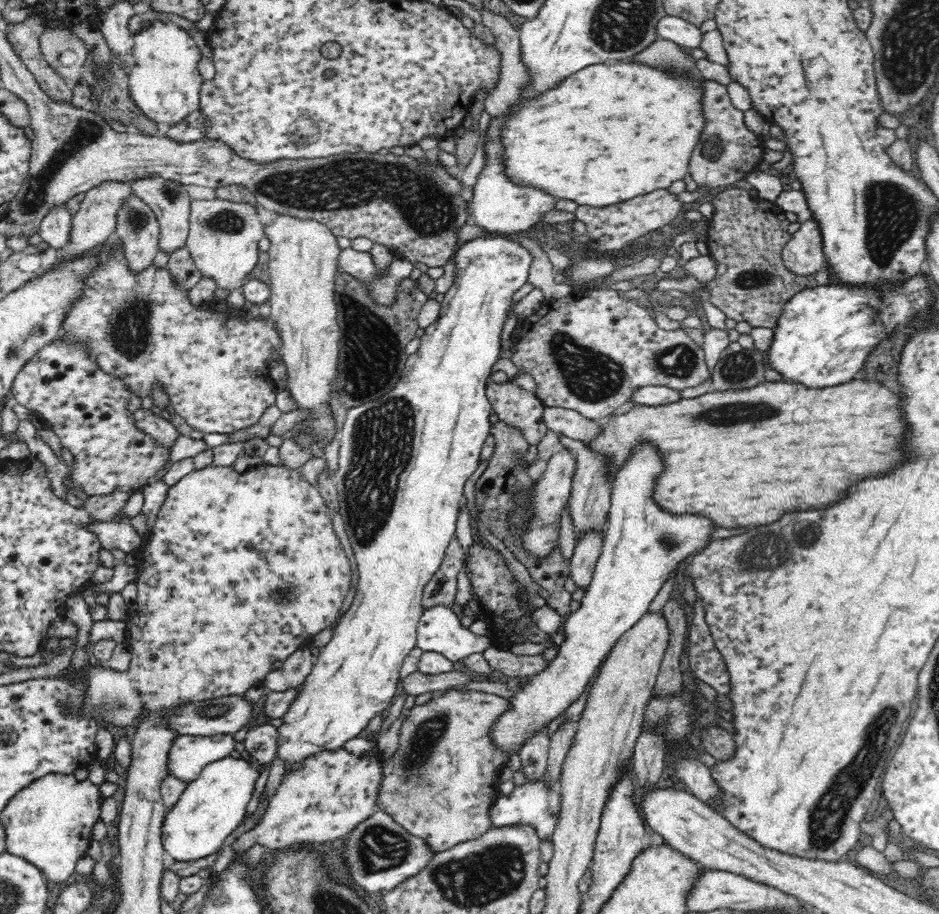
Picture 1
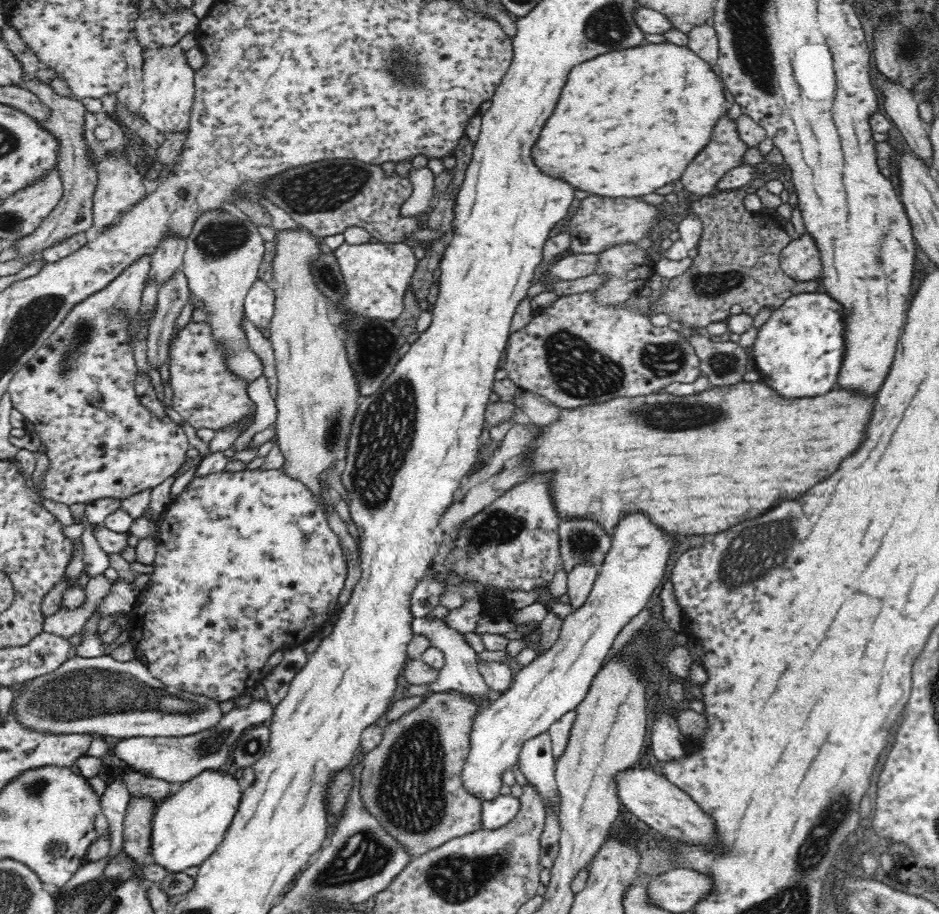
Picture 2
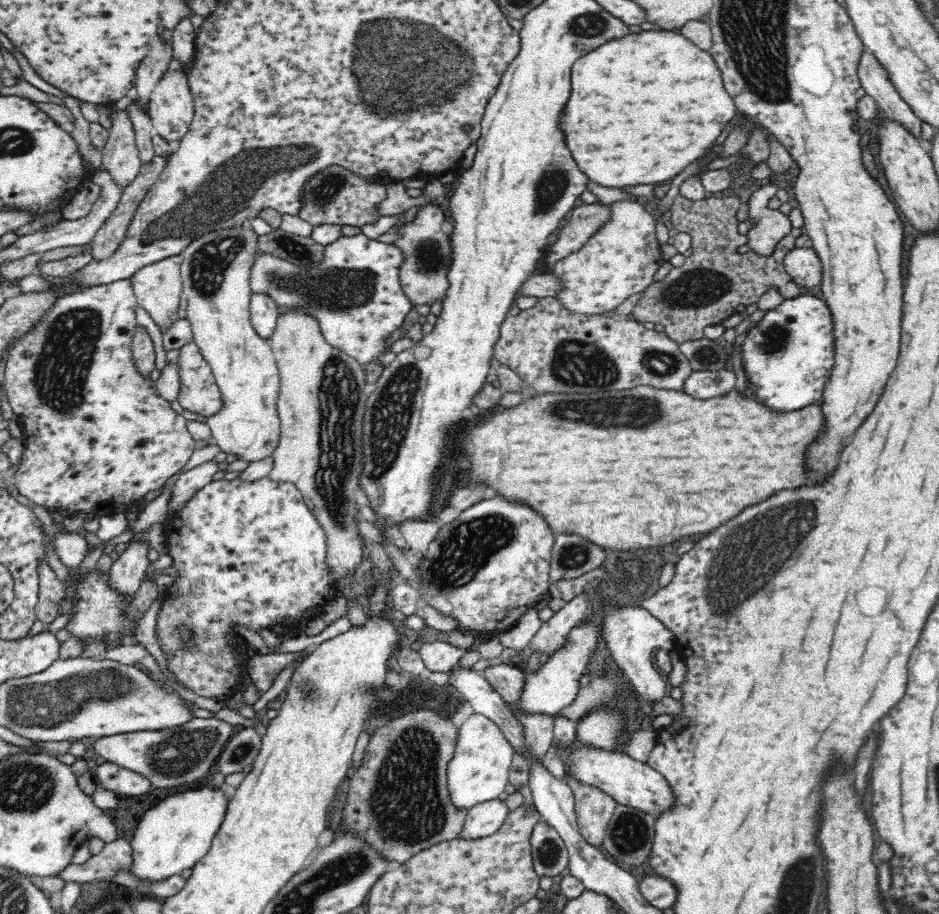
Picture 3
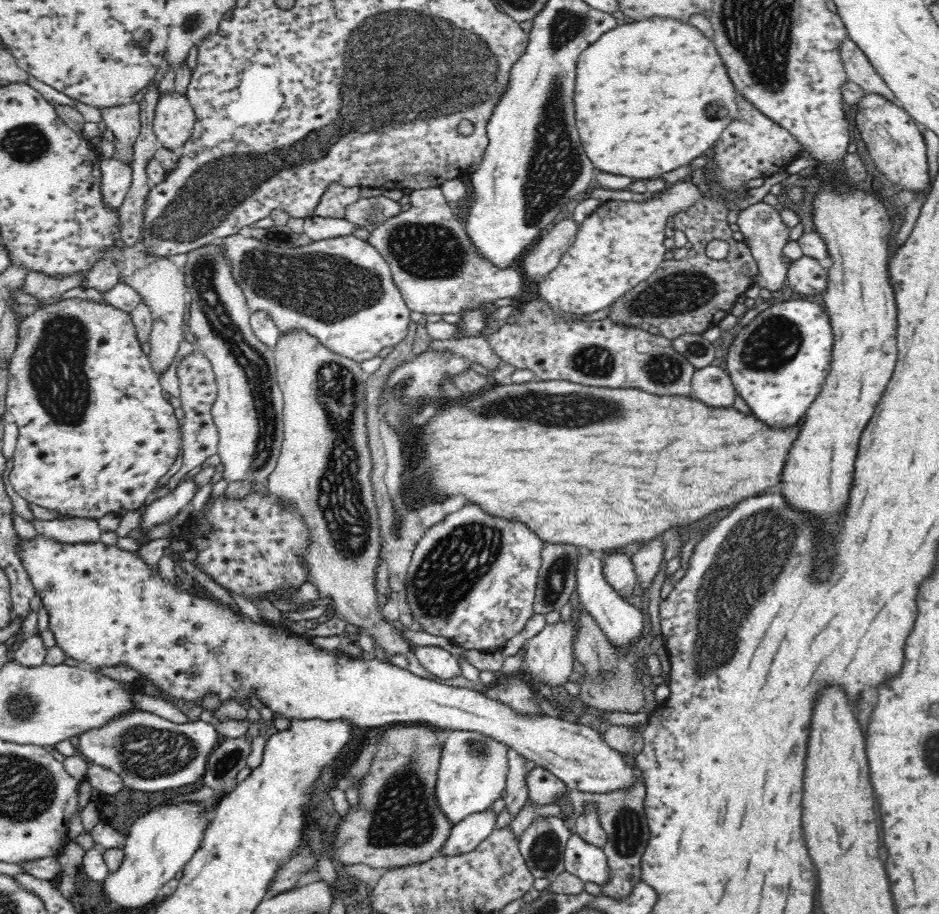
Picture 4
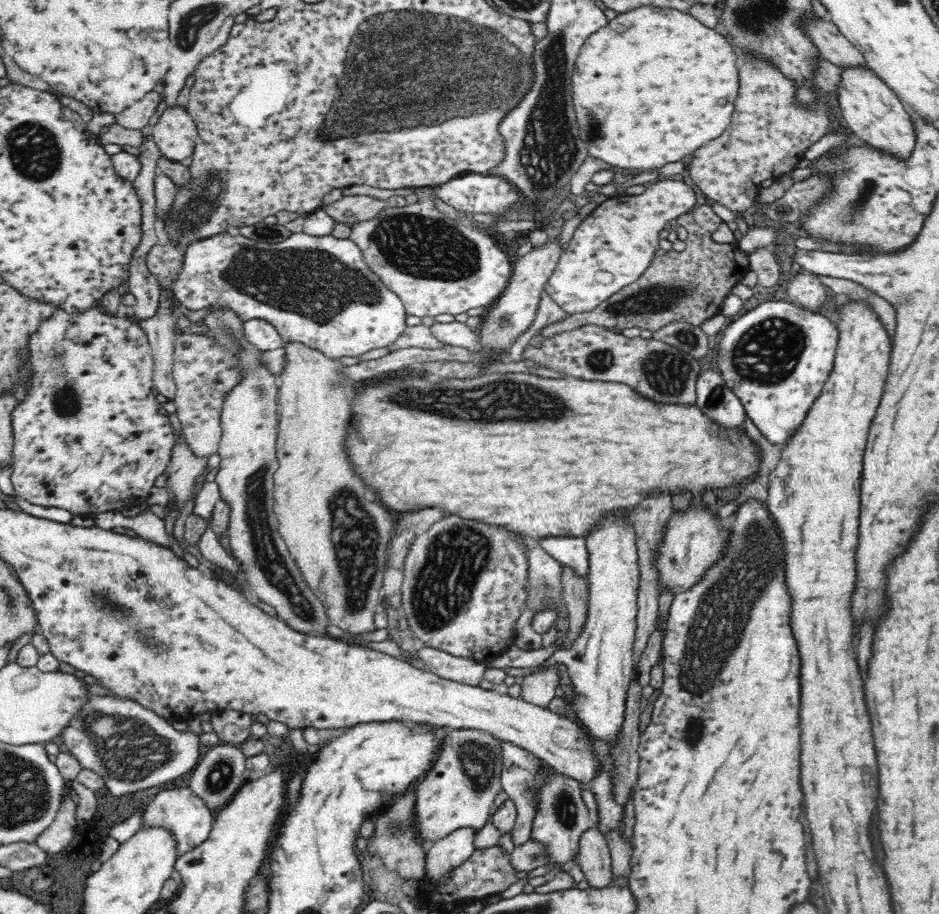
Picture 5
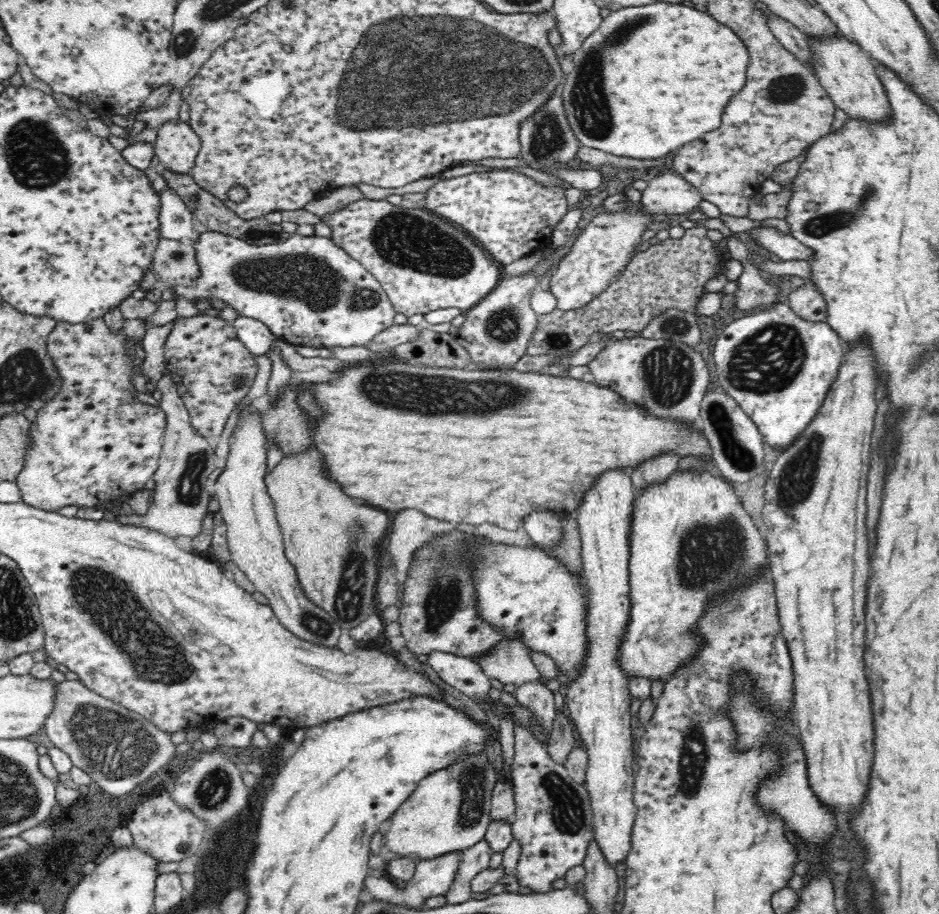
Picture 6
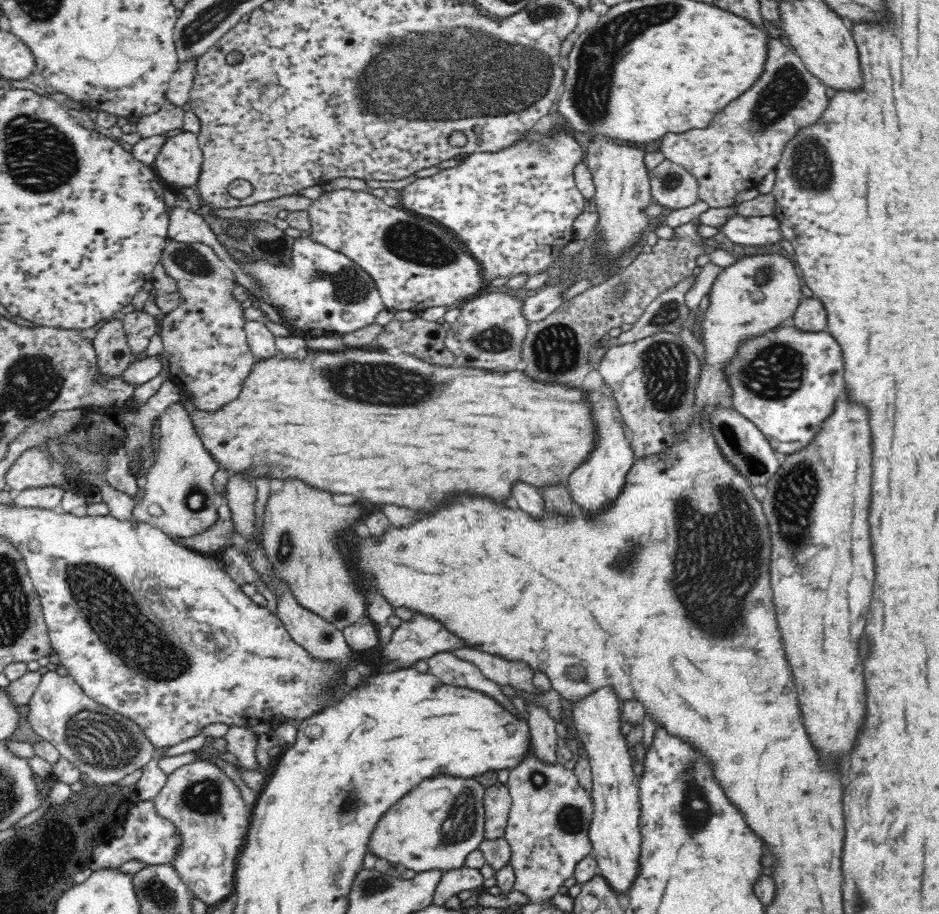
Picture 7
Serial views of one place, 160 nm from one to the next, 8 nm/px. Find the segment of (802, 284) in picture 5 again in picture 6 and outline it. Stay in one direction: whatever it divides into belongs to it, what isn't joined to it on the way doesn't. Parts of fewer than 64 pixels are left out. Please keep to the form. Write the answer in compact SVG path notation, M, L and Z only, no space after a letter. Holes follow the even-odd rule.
M807 284L789 294L790 308L800 319L808 322L822 322L827 317L827 304L816 288Z

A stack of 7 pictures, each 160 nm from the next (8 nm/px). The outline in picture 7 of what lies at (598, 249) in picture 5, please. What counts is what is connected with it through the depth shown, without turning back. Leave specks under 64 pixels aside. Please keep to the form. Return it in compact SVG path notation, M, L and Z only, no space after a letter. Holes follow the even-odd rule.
M664 159L649 170L649 175L654 202L675 210L698 202L698 183L683 166ZM569 280L563 284L554 284L549 287L544 285L534 296L528 296L522 304L522 317L526 319L526 322L536 322L546 318L548 314L552 314L563 303L558 294L568 284L574 284L574 281Z

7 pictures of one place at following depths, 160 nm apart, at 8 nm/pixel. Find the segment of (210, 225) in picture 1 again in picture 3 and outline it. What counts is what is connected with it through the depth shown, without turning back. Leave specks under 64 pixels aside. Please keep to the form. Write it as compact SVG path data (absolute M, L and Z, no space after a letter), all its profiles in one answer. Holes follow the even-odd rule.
M243 225L217 230L192 241L182 252L181 277L183 293L186 295L187 320L193 332L193 341L199 347L205 362L209 365L216 385L220 390L220 401L224 407L207 418L211 437L220 451L236 459L253 463L272 457L280 442L281 421L278 413L280 376L276 358L268 340L263 339L252 326L249 304L252 289L248 274L256 256L258 235Z

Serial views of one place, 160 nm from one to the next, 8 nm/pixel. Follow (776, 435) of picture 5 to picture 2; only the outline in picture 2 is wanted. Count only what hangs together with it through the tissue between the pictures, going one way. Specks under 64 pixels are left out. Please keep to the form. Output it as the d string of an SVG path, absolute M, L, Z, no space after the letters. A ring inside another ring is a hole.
M826 293L795 294L776 307L770 318L758 329L754 345L748 349L755 363L755 371L766 384L782 398L814 398L836 388L842 367L844 349L844 323L840 303Z

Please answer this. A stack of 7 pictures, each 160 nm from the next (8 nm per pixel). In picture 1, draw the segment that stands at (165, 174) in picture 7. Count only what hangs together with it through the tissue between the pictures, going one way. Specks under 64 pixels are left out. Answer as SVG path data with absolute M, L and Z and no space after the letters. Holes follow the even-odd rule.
M154 23L133 35L127 68L128 88L132 100L146 117L157 123L174 125L199 110L203 82L202 75L198 73L200 55L192 35L172 23Z

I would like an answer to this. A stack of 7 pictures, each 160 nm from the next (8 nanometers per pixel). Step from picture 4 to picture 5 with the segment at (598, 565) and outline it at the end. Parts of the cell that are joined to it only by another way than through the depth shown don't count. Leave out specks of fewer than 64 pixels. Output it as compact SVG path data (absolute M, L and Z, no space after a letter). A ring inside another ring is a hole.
M544 536L538 544L546 553L561 564L573 568L578 574L586 577L588 572L588 549L582 536Z

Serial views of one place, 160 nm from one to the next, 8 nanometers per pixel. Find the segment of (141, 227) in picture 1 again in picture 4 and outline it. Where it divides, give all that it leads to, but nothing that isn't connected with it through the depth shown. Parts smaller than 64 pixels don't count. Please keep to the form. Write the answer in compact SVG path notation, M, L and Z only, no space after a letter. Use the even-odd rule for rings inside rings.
M80 298L62 299L55 303L38 307L37 310L20 323L17 348L10 362L10 378L5 396L7 414L18 427L17 444L13 456L13 468L9 474L10 483L14 491L24 500L38 504L42 508L55 510L69 517L82 517L88 519L102 518L105 514L122 514L134 510L146 503L148 496L157 489L158 481L176 462L180 452L182 437L180 426L174 408L162 394L159 376L152 369L148 356L142 351L141 342L137 337L136 327L131 316L110 303L98 304Z

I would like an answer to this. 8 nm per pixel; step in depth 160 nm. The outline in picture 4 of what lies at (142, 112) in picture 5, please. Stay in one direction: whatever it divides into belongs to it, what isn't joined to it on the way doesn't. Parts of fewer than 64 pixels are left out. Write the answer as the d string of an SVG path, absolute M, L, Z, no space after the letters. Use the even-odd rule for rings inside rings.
M140 102L101 109L103 122L115 136L115 158L132 162L134 140L141 131Z

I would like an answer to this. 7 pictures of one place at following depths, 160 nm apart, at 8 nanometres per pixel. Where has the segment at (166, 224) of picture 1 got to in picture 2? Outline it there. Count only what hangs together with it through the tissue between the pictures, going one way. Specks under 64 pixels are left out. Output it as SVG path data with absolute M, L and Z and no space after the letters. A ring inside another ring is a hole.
M166 237L160 241L156 252L151 256L150 270L144 286L149 281L156 282L159 288L180 270L184 258L186 240L180 237Z

